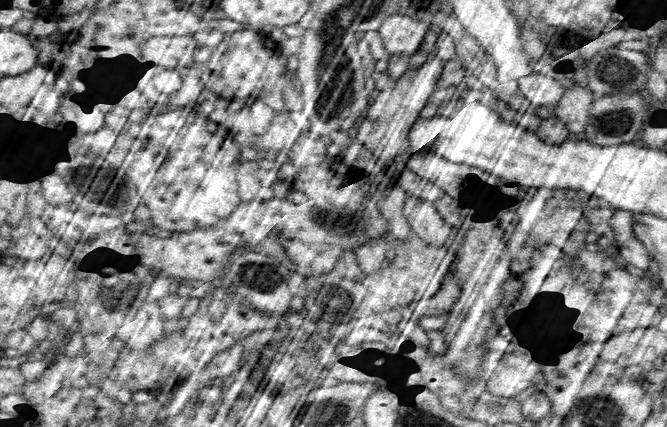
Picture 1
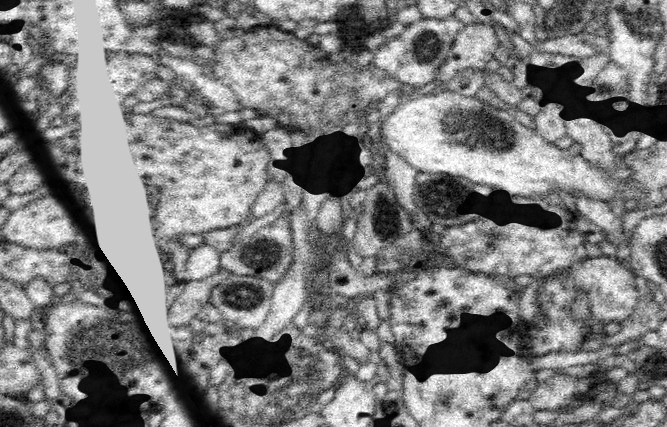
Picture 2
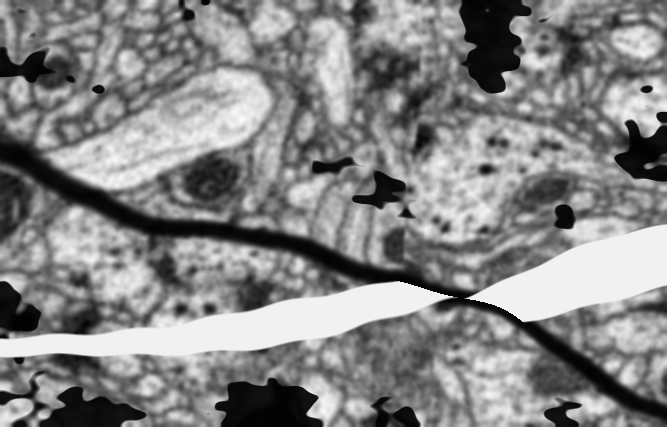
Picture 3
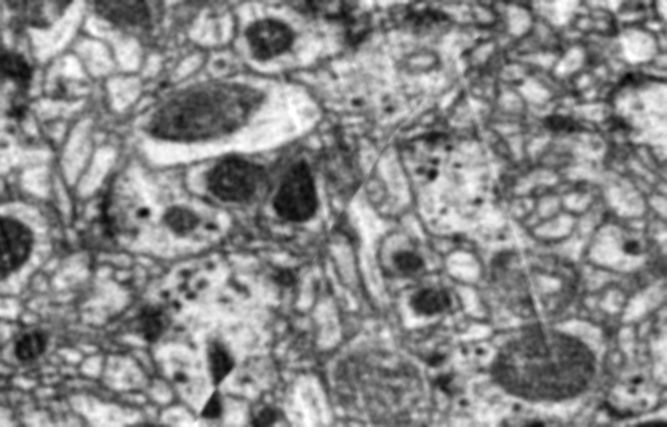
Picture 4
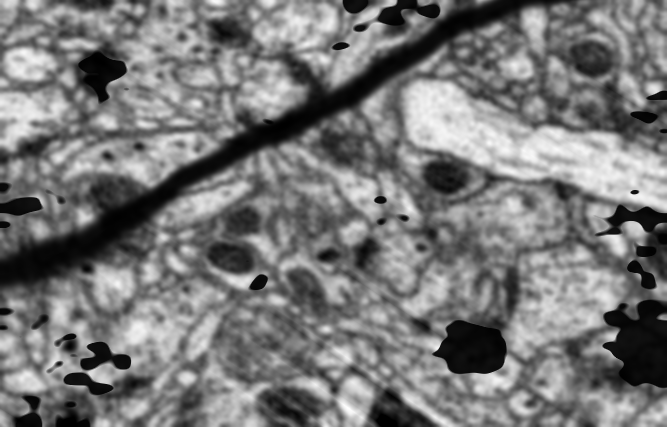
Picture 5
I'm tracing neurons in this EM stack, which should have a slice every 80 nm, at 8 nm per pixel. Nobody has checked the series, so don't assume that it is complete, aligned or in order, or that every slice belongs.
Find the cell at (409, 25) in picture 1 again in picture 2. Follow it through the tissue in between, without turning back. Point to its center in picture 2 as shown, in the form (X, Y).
(438, 0)

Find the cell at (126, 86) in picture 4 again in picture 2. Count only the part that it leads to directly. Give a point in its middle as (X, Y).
(549, 121)

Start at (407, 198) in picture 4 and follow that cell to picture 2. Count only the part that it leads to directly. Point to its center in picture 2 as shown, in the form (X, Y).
(279, 143)

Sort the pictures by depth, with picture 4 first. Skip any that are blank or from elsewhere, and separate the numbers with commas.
4, 2, 3, 5, 1

